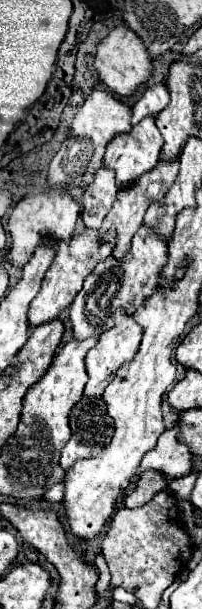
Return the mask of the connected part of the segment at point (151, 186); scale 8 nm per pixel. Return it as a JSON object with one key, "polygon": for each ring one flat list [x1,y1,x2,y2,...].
{"polygon":[[157,163,157,167,153,167,149,173,141,175,131,187,123,189,117,193,117,199,113,203,113,207,109,209,105,221,103,221,103,227,99,227,99,239,103,241,103,235,113,227,117,231,117,243,115,243,115,249,113,249,113,257,115,259,121,259,129,245,131,245,131,239,133,235,137,233,137,229,143,225,143,215,149,207,149,203,161,199,165,195,165,191,169,191,169,187,173,185,173,179,177,177,177,171,179,171,179,163]]}

